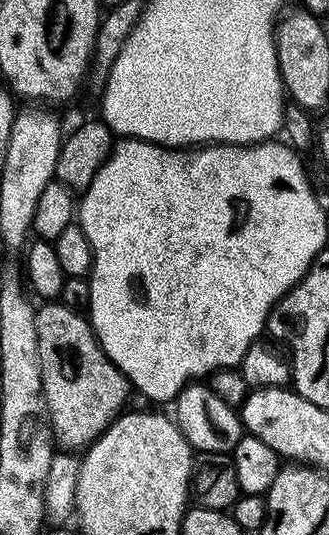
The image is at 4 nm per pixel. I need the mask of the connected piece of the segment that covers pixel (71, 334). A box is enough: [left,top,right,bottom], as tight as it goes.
[34,301,132,449]

